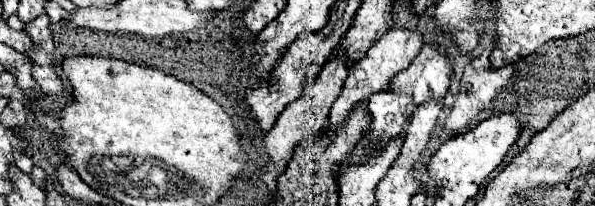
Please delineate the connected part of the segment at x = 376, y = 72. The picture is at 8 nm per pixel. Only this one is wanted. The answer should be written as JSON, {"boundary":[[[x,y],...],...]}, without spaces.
{"boundary":[[[391,29],[385,37],[381,37],[373,47],[369,47],[369,51],[365,53],[363,59],[353,61],[349,67],[349,75],[345,79],[343,91],[339,95],[339,99],[333,103],[331,107],[331,125],[341,123],[347,113],[351,111],[351,107],[355,107],[359,101],[365,101],[371,97],[371,93],[375,91],[383,91],[389,87],[389,81],[395,73],[399,73],[401,69],[405,69],[411,59],[415,57],[415,53],[419,53],[419,49],[423,47],[423,33],[413,31],[413,29]]]}

